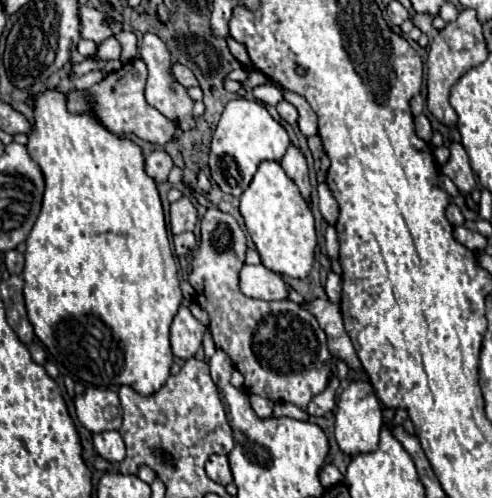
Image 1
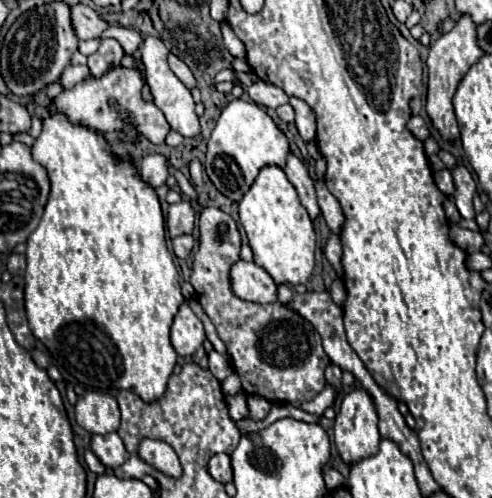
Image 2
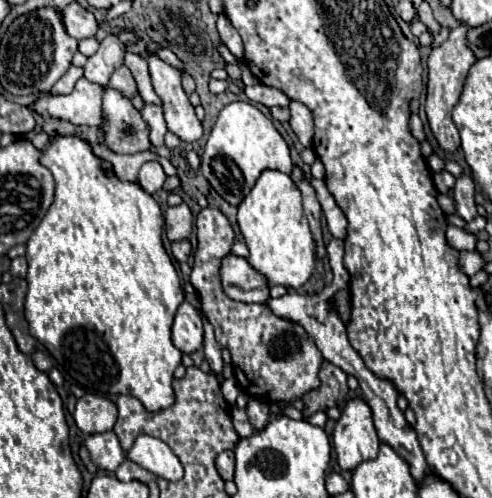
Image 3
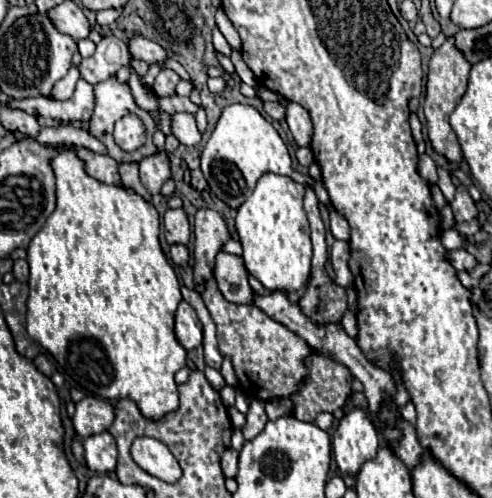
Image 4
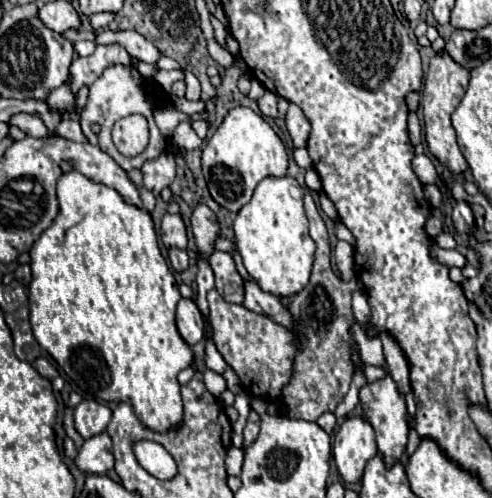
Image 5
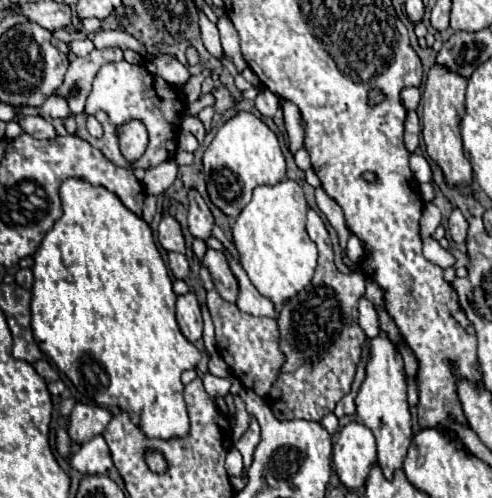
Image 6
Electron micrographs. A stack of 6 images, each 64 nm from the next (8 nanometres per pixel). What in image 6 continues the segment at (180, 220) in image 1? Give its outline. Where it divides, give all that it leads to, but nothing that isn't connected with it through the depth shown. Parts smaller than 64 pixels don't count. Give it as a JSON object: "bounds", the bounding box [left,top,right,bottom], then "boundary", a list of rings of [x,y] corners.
{"bounds":[158,214,186,252],"boundary":[[[164,214],[162,222],[160,222],[158,240],[160,240],[162,248],[168,250],[168,252],[170,252],[170,250],[174,250],[174,252],[184,252],[184,248],[186,248],[180,222],[178,222],[174,216],[170,216],[170,214]]]}

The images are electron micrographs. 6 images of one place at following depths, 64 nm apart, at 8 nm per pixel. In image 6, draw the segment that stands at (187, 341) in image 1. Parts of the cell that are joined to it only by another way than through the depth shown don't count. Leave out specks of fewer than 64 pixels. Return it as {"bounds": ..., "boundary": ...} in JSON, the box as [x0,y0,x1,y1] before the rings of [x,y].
{"bounds":[176,292,202,342],"boundary":[[[192,292],[178,296],[176,302],[176,320],[182,330],[182,334],[190,340],[196,342],[202,338],[202,314],[200,314],[200,304]]]}

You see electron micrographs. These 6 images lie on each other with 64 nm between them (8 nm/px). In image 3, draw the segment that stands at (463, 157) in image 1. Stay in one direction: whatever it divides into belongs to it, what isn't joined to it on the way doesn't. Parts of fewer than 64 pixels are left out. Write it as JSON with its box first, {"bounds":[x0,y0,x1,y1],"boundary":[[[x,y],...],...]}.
{"bounds":[454,174,476,222],"boundary":[[[462,174],[456,178],[454,186],[454,202],[456,202],[456,212],[462,216],[466,222],[474,220],[476,217],[476,186],[474,180],[468,174]]]}

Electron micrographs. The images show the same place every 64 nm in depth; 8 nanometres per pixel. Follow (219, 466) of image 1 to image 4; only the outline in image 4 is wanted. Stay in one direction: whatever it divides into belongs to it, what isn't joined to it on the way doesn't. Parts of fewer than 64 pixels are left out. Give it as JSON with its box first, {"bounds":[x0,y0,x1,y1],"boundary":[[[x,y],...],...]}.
{"bounds":[222,448,238,478],"boundary":[[[228,448],[222,456],[222,472],[226,478],[234,478],[238,472],[238,452],[234,448]]]}

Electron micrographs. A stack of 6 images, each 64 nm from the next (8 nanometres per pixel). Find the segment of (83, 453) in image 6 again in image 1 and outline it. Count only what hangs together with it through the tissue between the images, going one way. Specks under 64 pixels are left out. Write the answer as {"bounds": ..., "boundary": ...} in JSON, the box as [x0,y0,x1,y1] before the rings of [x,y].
{"bounds":[94,430,126,462],"boundary":[[[108,430],[108,432],[96,434],[94,436],[94,448],[108,462],[122,462],[124,456],[126,456],[124,440],[116,430]]]}

